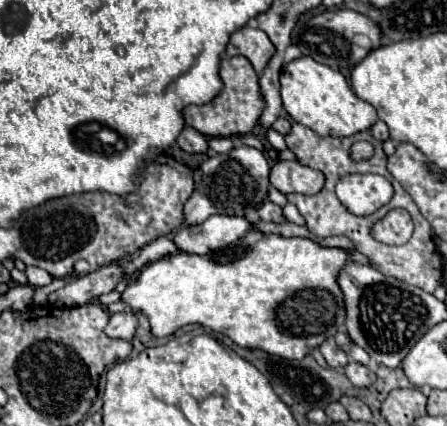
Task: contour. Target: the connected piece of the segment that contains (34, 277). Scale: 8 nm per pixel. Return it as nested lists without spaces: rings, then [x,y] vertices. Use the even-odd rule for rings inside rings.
[[[26,266],[24,274],[28,276],[28,284],[34,286],[34,288],[40,288],[40,286],[46,286],[46,284],[52,282],[50,280],[50,274],[46,270],[38,268],[38,266]]]

